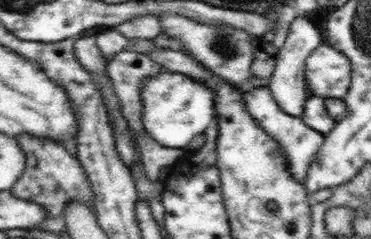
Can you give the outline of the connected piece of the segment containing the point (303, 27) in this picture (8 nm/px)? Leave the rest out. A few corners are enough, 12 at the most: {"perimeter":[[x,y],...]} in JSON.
{"perimeter":[[298,16],[278,51],[268,89],[303,118],[305,62],[326,44],[322,19]]}

